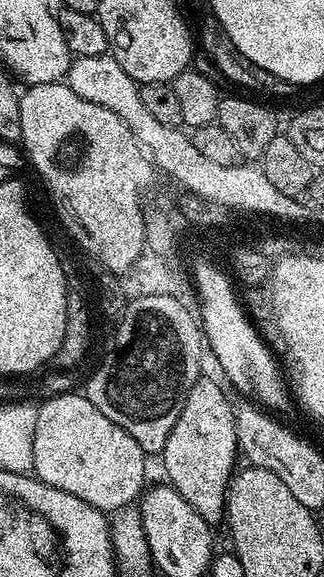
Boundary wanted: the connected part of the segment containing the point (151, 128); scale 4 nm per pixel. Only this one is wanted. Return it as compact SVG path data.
M112 55L76 57L70 63L67 83L71 90L75 90L75 94L79 94L79 98L87 98L87 102L95 102L95 106L107 106L107 110L115 110L115 114L121 113L136 129L141 140L149 143L156 153L157 161L169 172L173 172L178 179L184 180L184 185L193 189L195 194L198 191L210 199L237 207L260 208L285 216L298 216L297 204L290 203L283 195L278 195L257 172L244 168L221 168L217 164L211 164L209 159L201 156L202 152L194 151L177 132L157 124L158 120L153 120L154 116L143 107L141 89L137 81L129 77L127 70L123 70L123 66L119 66L119 62L114 60Z

